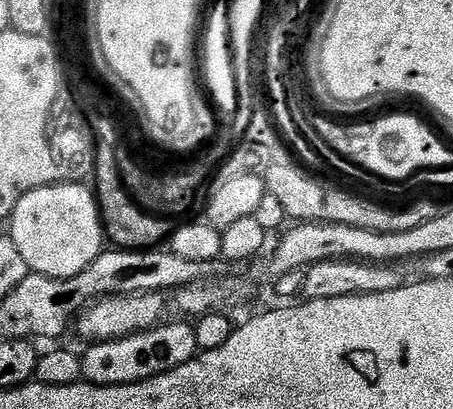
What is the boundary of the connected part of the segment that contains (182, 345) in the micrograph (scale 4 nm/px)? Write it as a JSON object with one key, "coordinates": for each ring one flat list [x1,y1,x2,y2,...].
{"coordinates":[[166,321,136,335,91,344,87,348,89,351,80,355,83,378,99,387,117,387,141,383,170,369,178,369,178,365,186,365,186,361,196,358,198,354,196,328,191,322,180,322,184,323]]}

